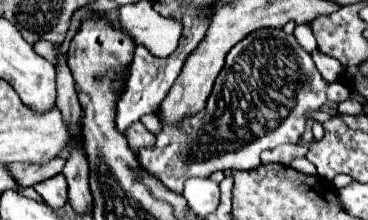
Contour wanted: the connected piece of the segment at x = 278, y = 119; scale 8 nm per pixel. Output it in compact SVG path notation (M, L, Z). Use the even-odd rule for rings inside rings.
M272 28L256 30L228 52L226 64L214 82L204 110L186 116L180 124L164 124L162 132L156 136L156 144L142 148L138 158L148 174L158 178L172 192L182 194L184 180L192 176L208 178L214 170L252 170L260 164L260 154L264 150L272 150L280 144L298 144L306 126L306 112L318 110L326 100L338 104L348 96L350 90L342 82L328 84L320 76L310 54L300 48L292 34Z

